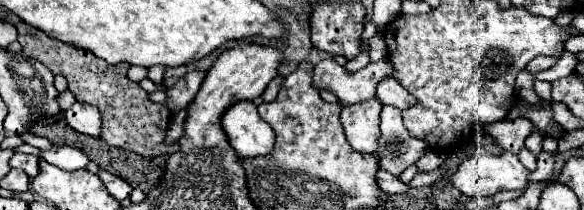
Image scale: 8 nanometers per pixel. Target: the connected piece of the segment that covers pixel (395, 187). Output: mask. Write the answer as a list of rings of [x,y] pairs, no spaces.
[[[379,169],[379,180],[377,180],[381,189],[388,194],[408,193],[412,187],[404,184],[399,178],[390,173]]]

